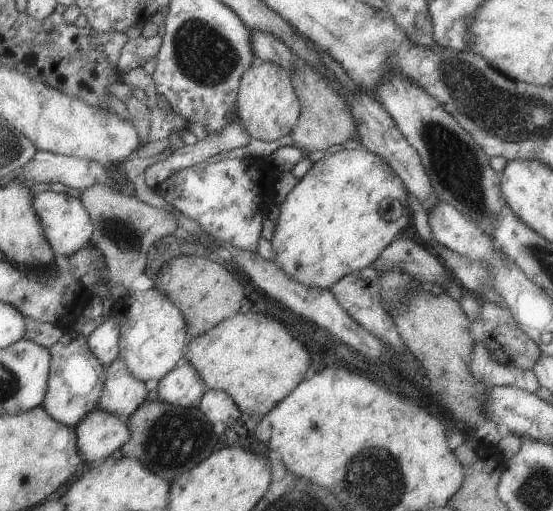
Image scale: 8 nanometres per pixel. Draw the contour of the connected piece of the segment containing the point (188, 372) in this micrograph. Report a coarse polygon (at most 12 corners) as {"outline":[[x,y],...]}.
{"outline":[[185,359],[158,381],[158,397],[197,408],[208,387]]}

